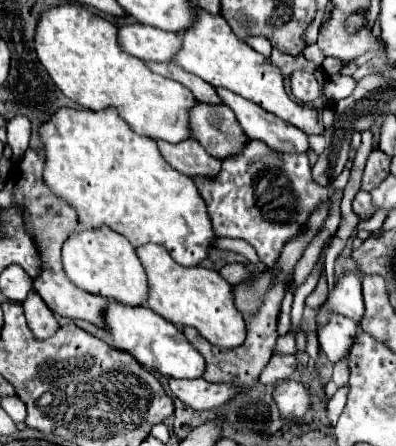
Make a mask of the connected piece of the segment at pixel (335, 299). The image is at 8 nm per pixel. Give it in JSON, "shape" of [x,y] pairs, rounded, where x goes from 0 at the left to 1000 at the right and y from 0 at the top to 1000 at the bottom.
{"shape":[[[874,610],[854,632],[843,655],[828,659],[823,682],[798,709],[803,731],[823,726],[828,704],[854,700],[879,713],[889,713],[904,726],[904,744],[914,744],[914,704],[919,704],[919,677],[914,677],[914,646],[909,623],[894,610]]]}

